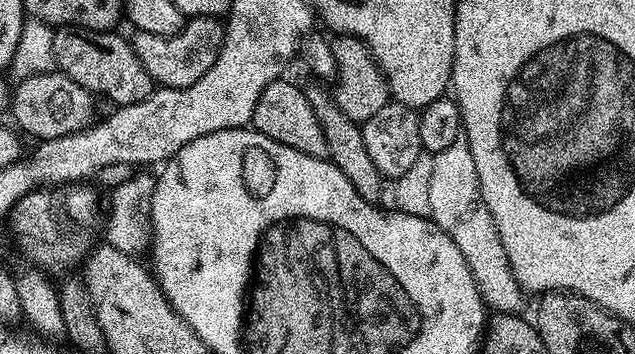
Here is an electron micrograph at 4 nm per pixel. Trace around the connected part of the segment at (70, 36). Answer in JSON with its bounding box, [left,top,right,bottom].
[53,24,154,105]

